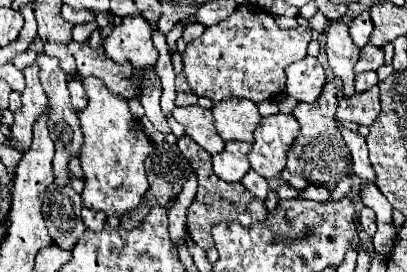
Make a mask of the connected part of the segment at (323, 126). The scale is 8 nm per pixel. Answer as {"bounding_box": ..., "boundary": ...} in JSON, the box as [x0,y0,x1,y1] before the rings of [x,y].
{"bounding_box":[288,82,352,190],"boundary":[[[328,82],[314,104],[298,104],[294,108],[294,116],[300,122],[300,134],[294,142],[294,146],[288,152],[288,170],[294,176],[306,178],[310,184],[324,186],[328,190],[334,190],[336,184],[342,178],[348,178],[352,174],[352,164],[350,164],[350,152],[340,136],[340,130],[334,122],[334,114],[338,108],[338,98],[336,98],[336,86]]]}

